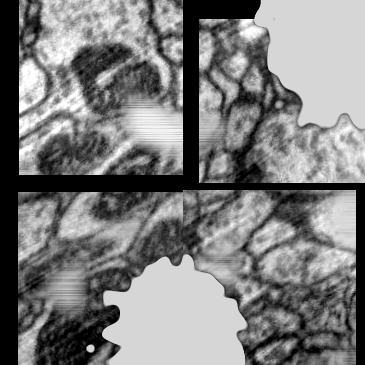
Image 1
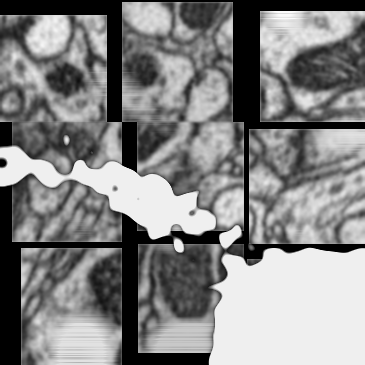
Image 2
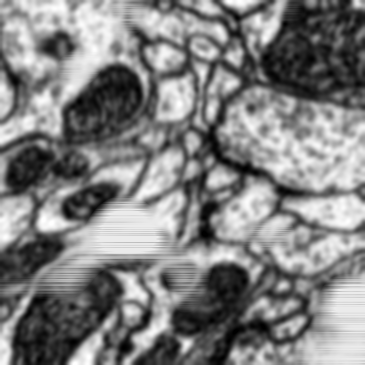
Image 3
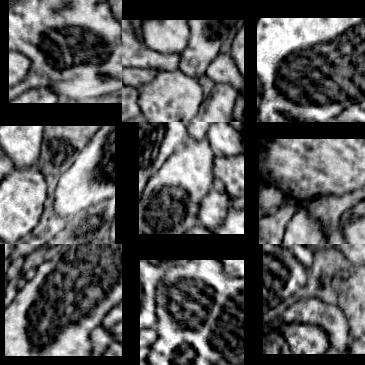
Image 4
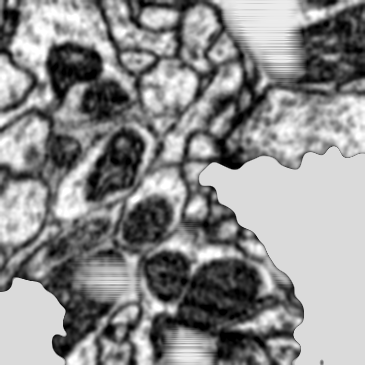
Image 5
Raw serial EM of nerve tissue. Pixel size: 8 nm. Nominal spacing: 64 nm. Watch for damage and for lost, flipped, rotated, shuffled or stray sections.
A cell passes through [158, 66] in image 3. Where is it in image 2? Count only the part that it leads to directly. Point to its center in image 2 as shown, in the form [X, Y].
[101, 73]

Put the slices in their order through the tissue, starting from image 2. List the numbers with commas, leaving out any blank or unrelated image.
2, 4, 5, 1, 3

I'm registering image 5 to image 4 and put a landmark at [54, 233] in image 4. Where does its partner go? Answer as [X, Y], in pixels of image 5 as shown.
[60, 233]

